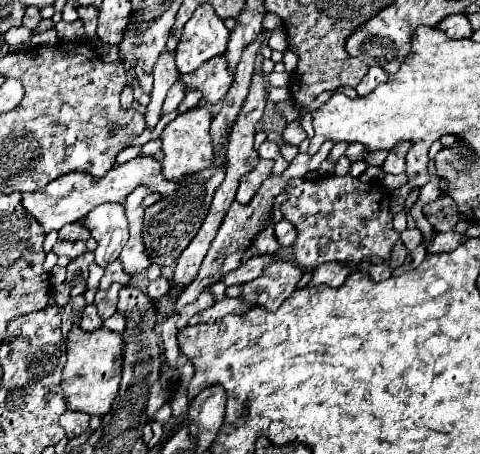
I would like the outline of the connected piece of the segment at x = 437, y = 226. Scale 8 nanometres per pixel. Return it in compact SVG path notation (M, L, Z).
M440 196L438 200L426 204L422 212L436 232L450 232L454 230L454 224L460 222L458 206L450 196Z

